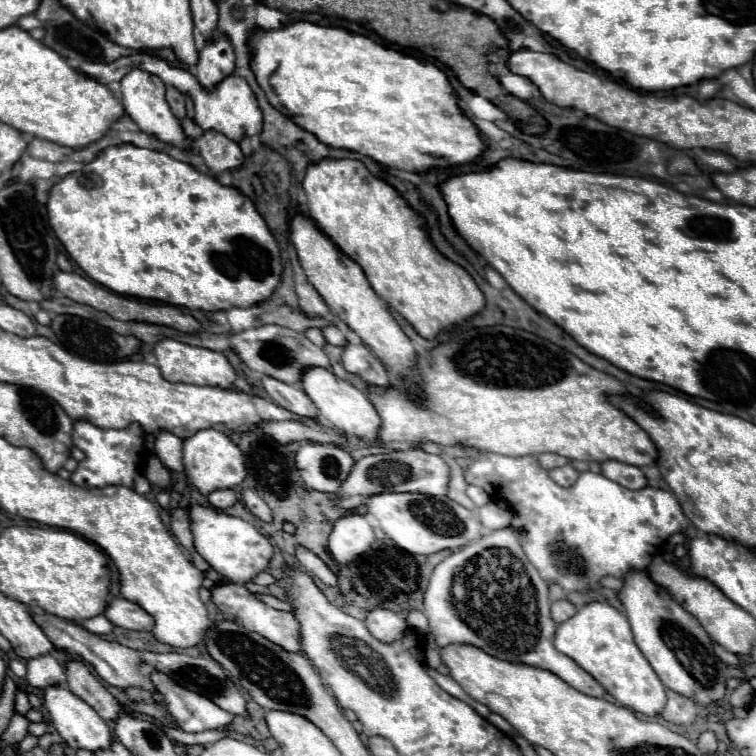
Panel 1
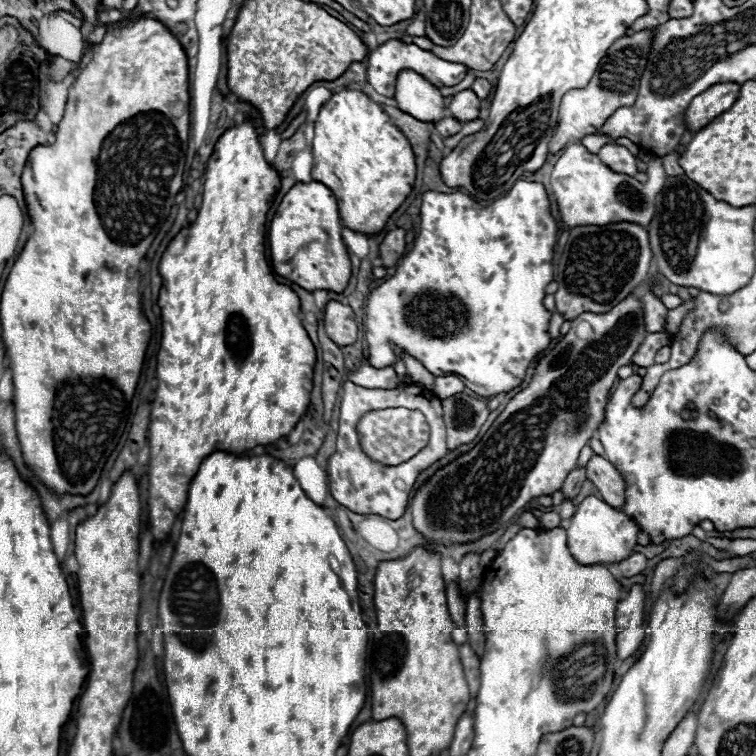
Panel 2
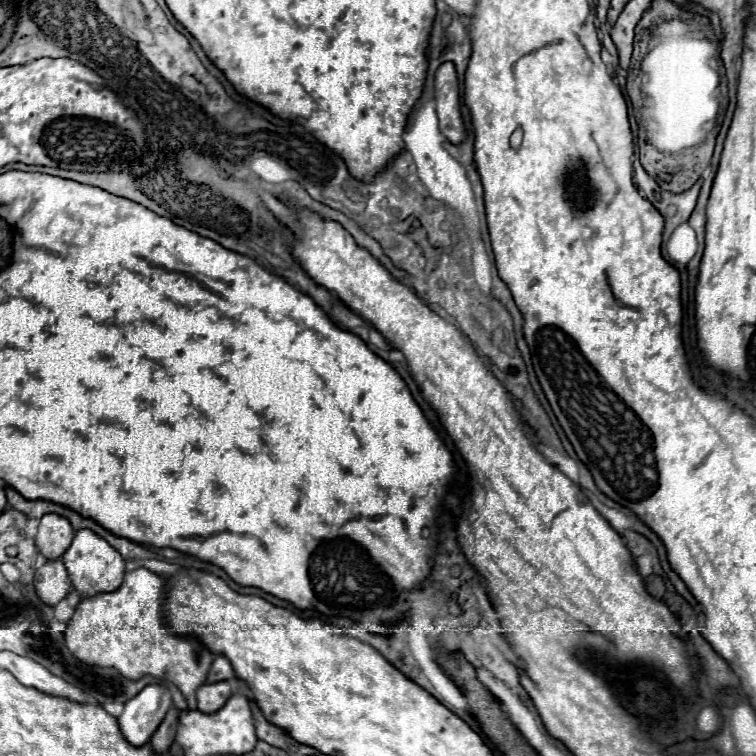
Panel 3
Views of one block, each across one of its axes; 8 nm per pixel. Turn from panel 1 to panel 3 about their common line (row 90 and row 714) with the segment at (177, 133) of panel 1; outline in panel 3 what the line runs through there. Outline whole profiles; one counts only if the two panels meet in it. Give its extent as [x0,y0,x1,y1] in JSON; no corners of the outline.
[118,684,172,746]

